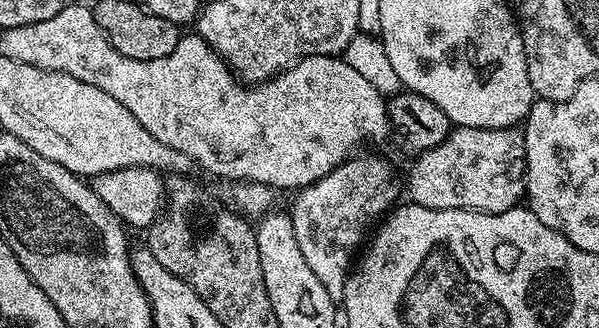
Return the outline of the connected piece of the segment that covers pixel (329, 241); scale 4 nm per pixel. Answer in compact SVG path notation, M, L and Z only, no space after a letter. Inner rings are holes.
M375 155L359 158L345 160L325 177L302 188L296 194L299 196L295 204L289 207L293 233L297 233L301 254L305 256L309 269L313 269L317 281L325 285L325 293L329 293L329 297L336 301L342 300L345 293L345 281L360 250L359 242L363 234L367 230L370 232L376 220L396 202L395 179L391 176L390 165Z

